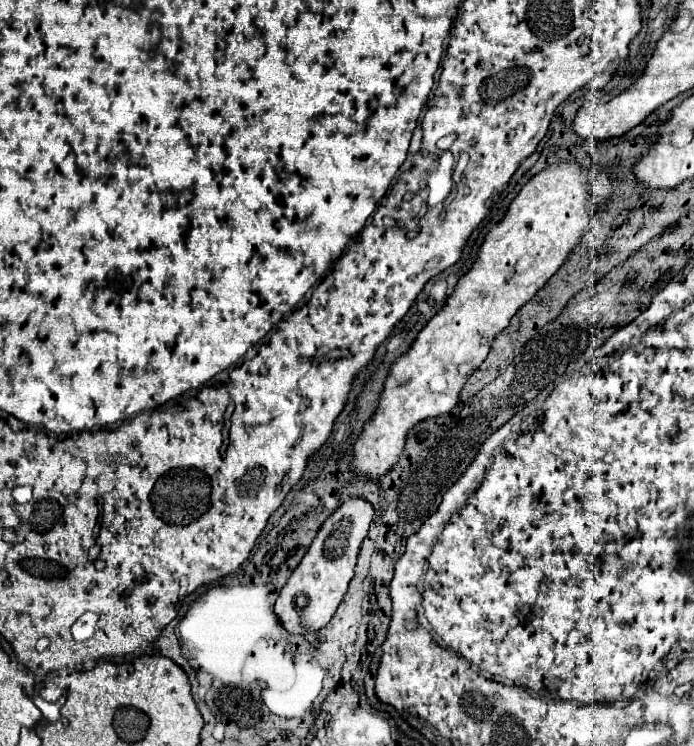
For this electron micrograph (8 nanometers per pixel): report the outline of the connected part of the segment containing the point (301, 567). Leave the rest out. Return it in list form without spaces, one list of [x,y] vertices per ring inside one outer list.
[[[350,498],[344,504],[340,504],[338,510],[324,522],[322,530],[316,534],[306,556],[292,572],[286,586],[280,590],[280,596],[274,604],[274,612],[280,624],[290,634],[316,632],[332,620],[354,576],[358,548],[368,534],[372,518],[374,518],[374,508],[366,500]]]

